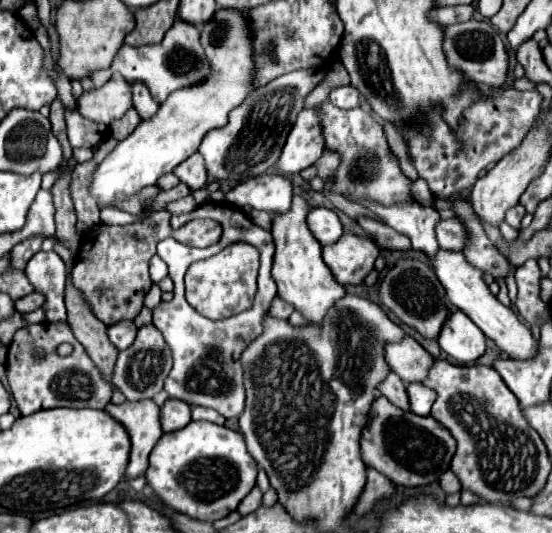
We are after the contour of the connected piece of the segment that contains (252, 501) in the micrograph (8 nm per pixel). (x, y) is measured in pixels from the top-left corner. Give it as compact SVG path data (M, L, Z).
M254 486L254 488L248 492L248 496L240 502L238 512L240 512L242 516L246 516L246 514L254 512L254 510L256 510L256 508L260 508L260 506L262 506L262 492L260 492L260 488L258 488L258 486Z

